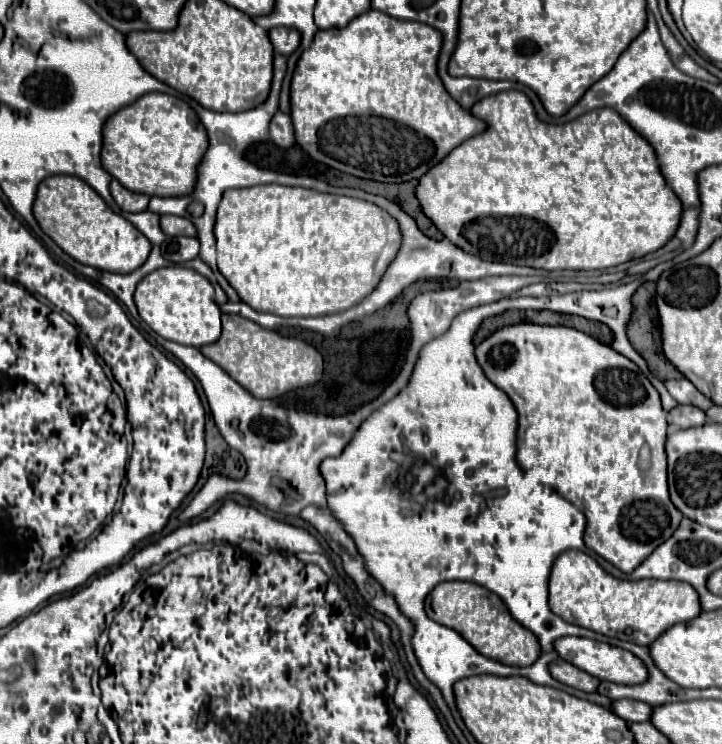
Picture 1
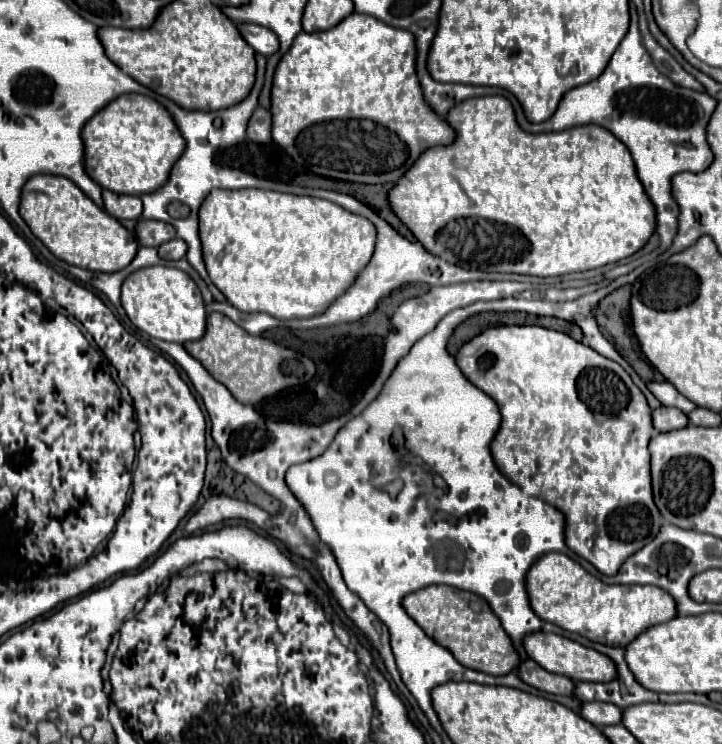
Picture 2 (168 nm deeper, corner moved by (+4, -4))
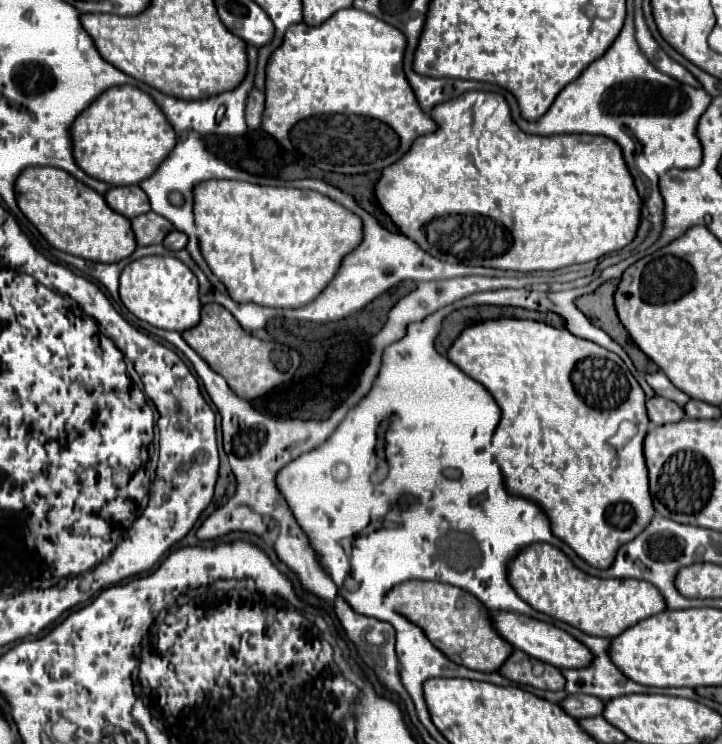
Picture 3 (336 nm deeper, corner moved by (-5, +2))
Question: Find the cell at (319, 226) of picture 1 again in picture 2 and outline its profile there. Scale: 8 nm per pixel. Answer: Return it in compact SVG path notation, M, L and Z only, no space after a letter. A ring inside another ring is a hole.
M248 188L248 190L212 190L202 208L200 208L200 240L202 240L202 252L204 252L204 262L208 268L210 280L216 284L216 288L230 300L232 306L236 306L240 312L266 312L278 320L290 320L290 318L310 318L322 314L336 296L342 296L350 284L354 284L358 272L366 268L366 262L370 262L376 246L376 226L370 224L370 220L352 214L344 208L340 208L334 202L312 198L312 196L296 196L296 194L284 194L276 190L258 190L258 188Z

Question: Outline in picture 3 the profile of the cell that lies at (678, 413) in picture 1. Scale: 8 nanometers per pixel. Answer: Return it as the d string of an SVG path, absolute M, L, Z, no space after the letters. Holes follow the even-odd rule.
M653 396L647 400L645 408L647 408L647 416L649 416L653 426L661 426L667 422L679 422L685 418L683 408L671 400L667 400L667 398Z

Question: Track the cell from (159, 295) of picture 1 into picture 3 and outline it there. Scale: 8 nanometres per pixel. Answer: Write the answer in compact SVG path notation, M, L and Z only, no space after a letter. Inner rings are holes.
M145 256L129 262L119 276L119 296L131 314L155 328L183 332L193 328L201 318L197 278L173 256Z

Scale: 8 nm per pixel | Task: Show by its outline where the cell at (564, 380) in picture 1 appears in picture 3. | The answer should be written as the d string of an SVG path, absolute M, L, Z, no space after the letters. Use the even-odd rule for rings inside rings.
M517 318L485 320L481 324L475 324L475 326L465 328L459 334L459 338L451 344L451 348L447 352L447 358L455 366L459 366L467 376L471 376L479 384L483 384L489 390L489 394L495 398L495 402L499 404L499 408L501 408L501 422L497 424L495 434L493 434L493 440L487 446L487 454L491 456L493 464L499 464L507 492L509 494L515 494L515 496L523 496L523 498L535 502L545 512L545 516L549 518L551 532L559 540L563 540L567 546L571 546L575 550L575 554L579 558L583 558L589 566L609 568L611 562L615 560L615 554L617 554L619 546L627 544L631 538L635 538L637 534L641 534L641 530L647 526L647 522L651 522L651 518L655 514L653 502L651 502L651 496L649 496L649 490L647 490L647 466L645 466L645 458L643 458L643 438L645 438L647 426L649 426L649 418L647 418L647 410L645 410L645 394L643 394L641 386L637 384L637 380L627 370L625 362L617 354L613 354L613 352L597 346L595 342L581 340L581 338L573 336L571 332L567 332L563 328L553 328L553 326L547 326L543 322L517 320ZM623 420L635 422L637 428L639 428L639 434L625 448L615 450L615 448L611 448L607 444L607 438L611 438L617 432L617 426Z

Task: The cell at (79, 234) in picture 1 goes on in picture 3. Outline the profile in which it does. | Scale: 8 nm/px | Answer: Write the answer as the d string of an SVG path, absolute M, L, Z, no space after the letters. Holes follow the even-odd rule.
M25 168L15 180L15 200L41 236L61 252L91 262L119 262L137 248L131 222L111 210L101 194L59 168Z

